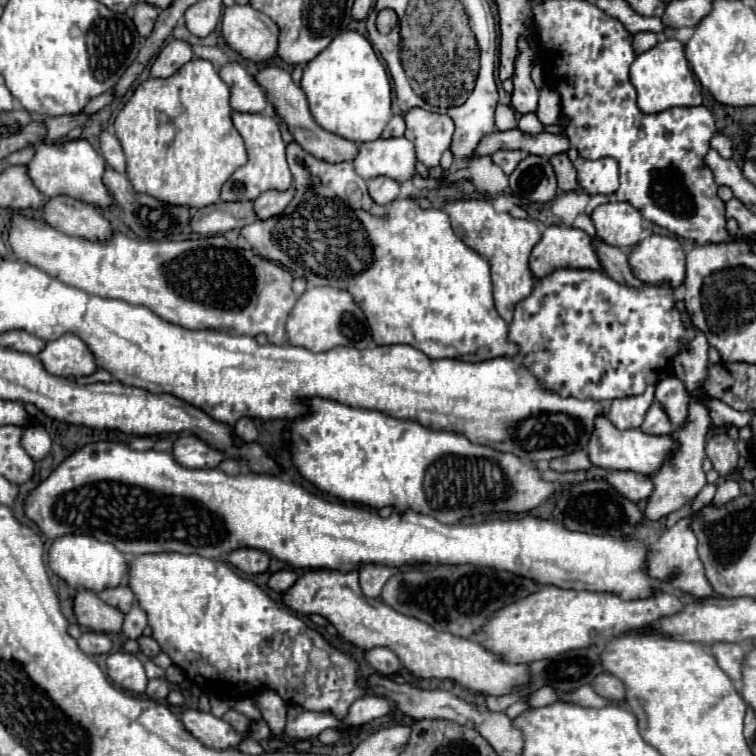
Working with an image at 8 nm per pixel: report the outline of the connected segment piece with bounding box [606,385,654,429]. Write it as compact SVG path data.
M648 385L646 391L638 397L626 397L626 399L614 399L610 409L606 411L606 417L618 427L618 429L630 429L640 427L644 421L646 409L654 401L654 387Z

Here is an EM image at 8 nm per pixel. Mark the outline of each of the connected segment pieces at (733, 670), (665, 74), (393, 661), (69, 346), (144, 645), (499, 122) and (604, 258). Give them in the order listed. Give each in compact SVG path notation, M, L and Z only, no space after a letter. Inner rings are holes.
M714 643L710 645L710 653L716 657L720 669L732 679L740 681L742 679L742 661L744 661L744 647L740 643Z
M666 39L654 49L640 53L632 63L630 81L638 91L638 107L642 113L660 113L672 107L694 107L702 103L700 87L684 55L684 45L676 39Z
M374 647L374 649L364 651L364 659L366 659L378 673L384 673L384 675L394 675L394 673L400 669L398 657L396 657L390 649L386 649L386 647Z
M66 333L54 341L48 341L46 347L38 353L44 369L58 377L80 377L96 371L96 363L88 347L72 333Z
M140 637L138 643L140 643L140 651L142 651L148 659L152 659L152 657L156 657L156 655L160 653L160 645L158 645L152 637Z
M498 105L496 107L496 127L500 131L508 131L508 129L514 129L518 123L516 123L516 115L514 115L514 109L508 107L508 105Z
M592 239L592 245L600 259L602 271L606 271L610 277L614 277L614 281L626 283L626 285L642 285L642 281L638 281L630 271L626 249L606 245L604 241L598 241L598 239Z

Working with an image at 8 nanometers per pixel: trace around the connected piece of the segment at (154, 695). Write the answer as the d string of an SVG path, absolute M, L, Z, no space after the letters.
M150 679L146 687L146 695L154 701L164 701L166 695L170 693L170 685L166 679Z

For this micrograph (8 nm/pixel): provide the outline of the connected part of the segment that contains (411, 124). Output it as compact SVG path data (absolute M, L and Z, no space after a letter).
M412 107L406 115L406 137L416 147L416 159L426 167L436 167L442 153L450 147L454 123L448 115L430 113L420 107Z

